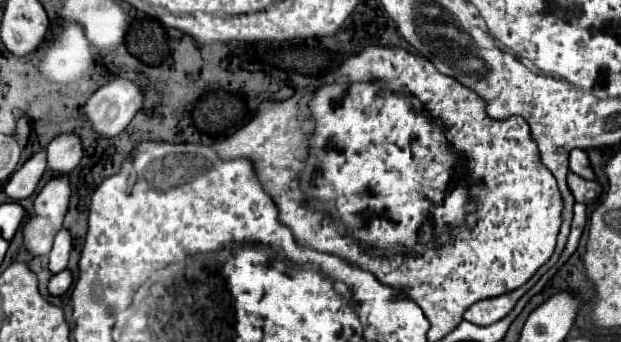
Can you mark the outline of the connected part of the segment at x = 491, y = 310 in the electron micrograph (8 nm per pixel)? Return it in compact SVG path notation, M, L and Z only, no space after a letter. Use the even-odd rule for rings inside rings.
M535 275L531 281L527 281L521 289L515 289L515 291L509 291L507 295L497 295L495 299L483 299L479 303L473 303L465 313L463 313L463 319L475 323L475 325L491 325L499 319L503 319L511 309L513 305L519 301L519 297L533 287L533 283L539 279L539 275Z

